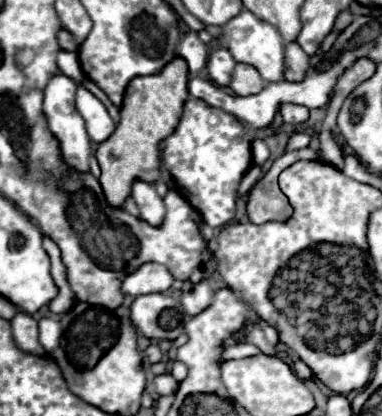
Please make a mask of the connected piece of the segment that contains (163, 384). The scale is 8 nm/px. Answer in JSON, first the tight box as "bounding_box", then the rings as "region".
{"bounding_box":[153,373,177,395],"region":[[[167,373],[165,375],[157,375],[153,383],[155,383],[155,389],[157,389],[159,395],[171,395],[175,391],[175,385],[177,385],[177,381]]]}

